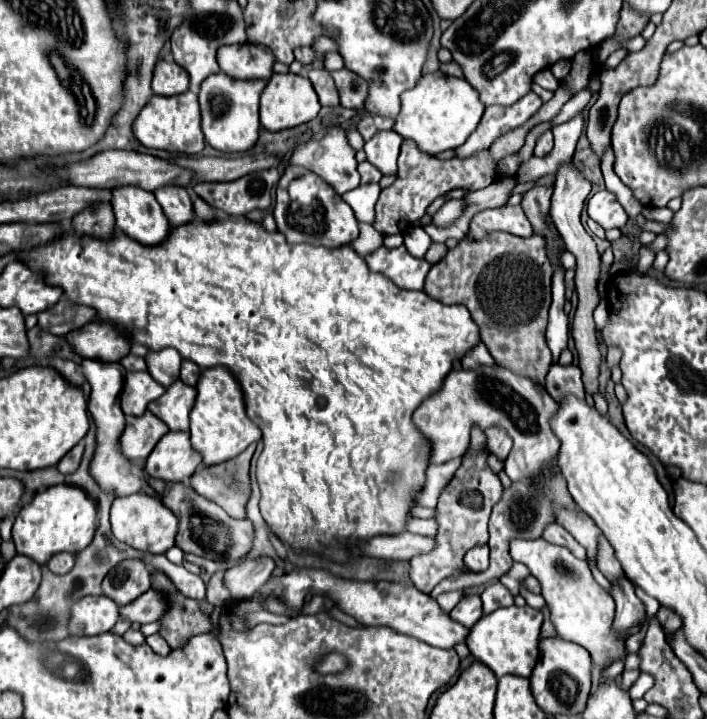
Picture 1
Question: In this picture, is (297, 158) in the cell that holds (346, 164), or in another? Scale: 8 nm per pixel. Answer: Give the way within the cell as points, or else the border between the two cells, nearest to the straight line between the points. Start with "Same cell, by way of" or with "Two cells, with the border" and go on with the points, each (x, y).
Same cell, by way of (322, 162)

